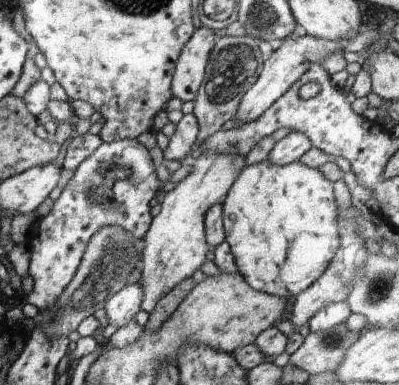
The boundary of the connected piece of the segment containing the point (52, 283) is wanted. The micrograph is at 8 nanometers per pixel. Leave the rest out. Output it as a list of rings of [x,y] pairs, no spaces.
[[[132,139],[103,142],[77,166],[75,175],[66,182],[48,215],[39,218],[29,232],[28,273],[33,278],[34,287],[28,295],[28,303],[35,305],[39,313],[57,307],[57,299],[71,283],[89,239],[97,229],[117,225],[130,234],[129,247],[143,244],[152,222],[149,201],[162,186],[156,179],[155,170],[147,147]]]

